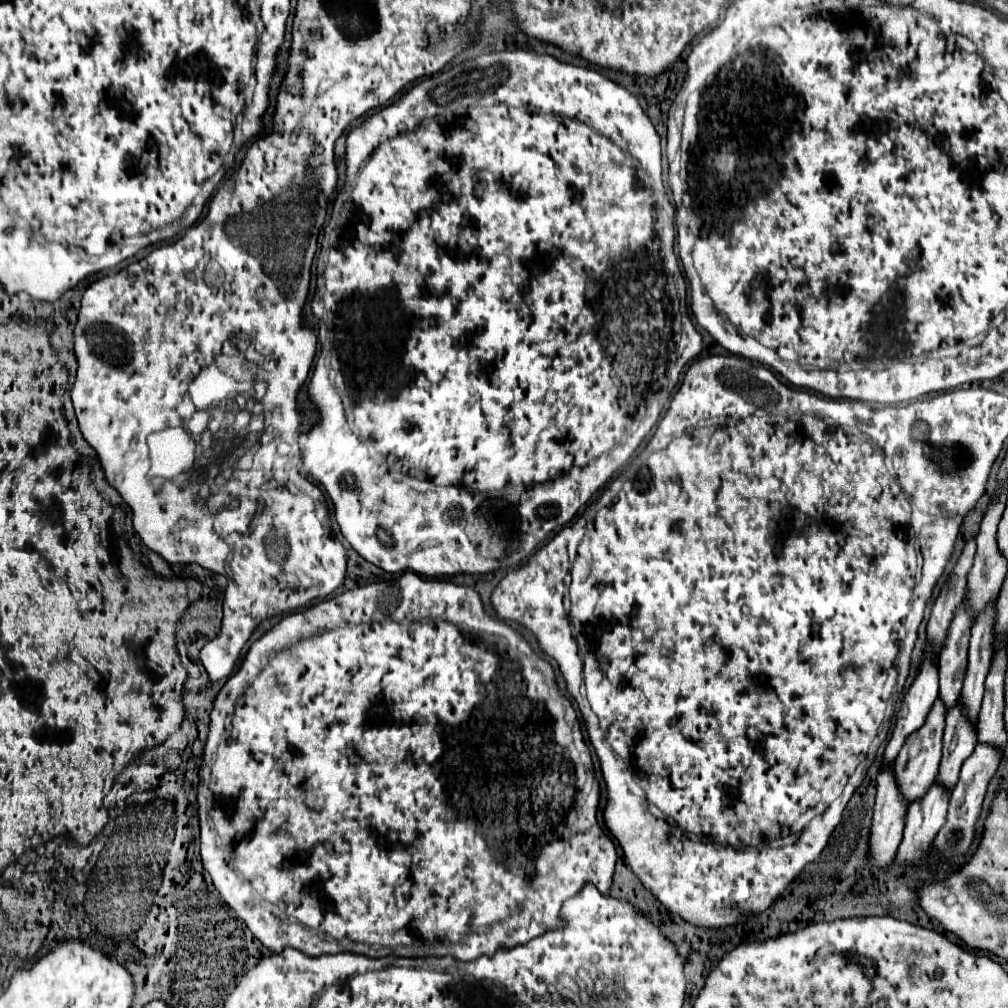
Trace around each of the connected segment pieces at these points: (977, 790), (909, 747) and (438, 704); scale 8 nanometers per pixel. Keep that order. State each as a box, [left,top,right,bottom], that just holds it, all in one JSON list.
[[934,743,1002,859],[896,697,946,801],[198,573,616,961]]

